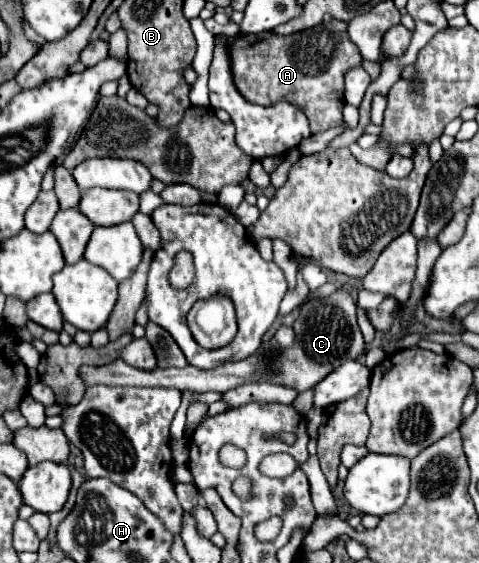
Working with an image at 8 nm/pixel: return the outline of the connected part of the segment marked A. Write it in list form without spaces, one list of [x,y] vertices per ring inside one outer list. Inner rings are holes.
[[[338,20],[322,22],[316,28],[290,36],[278,36],[274,32],[254,36],[240,34],[232,40],[230,56],[234,64],[234,84],[248,102],[270,106],[282,98],[294,100],[294,104],[304,108],[312,132],[342,126],[344,74],[362,62],[356,44],[350,44],[346,36],[346,22]]]

